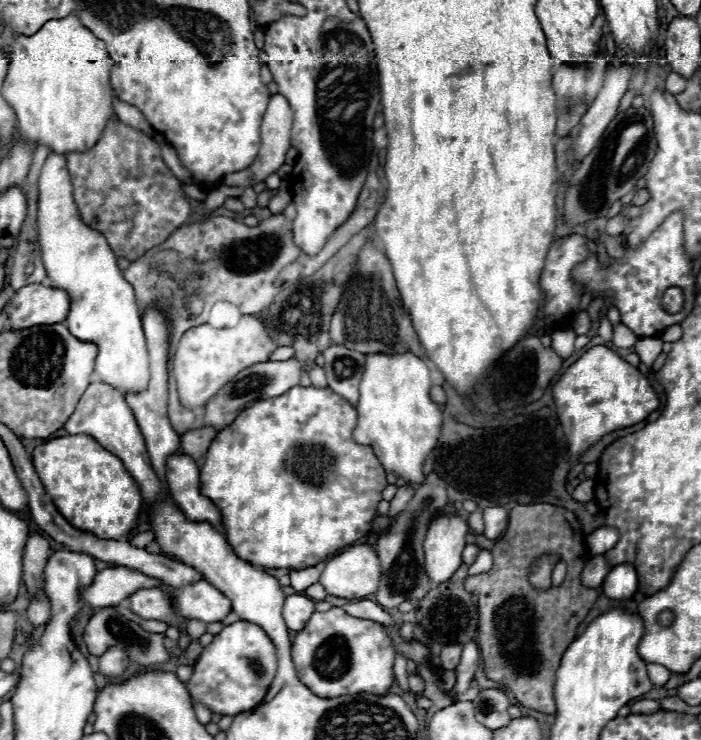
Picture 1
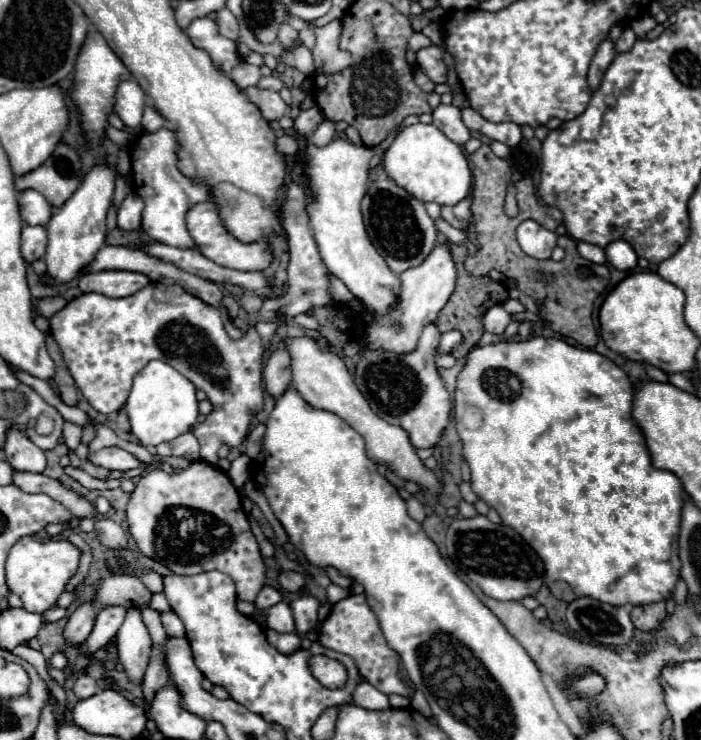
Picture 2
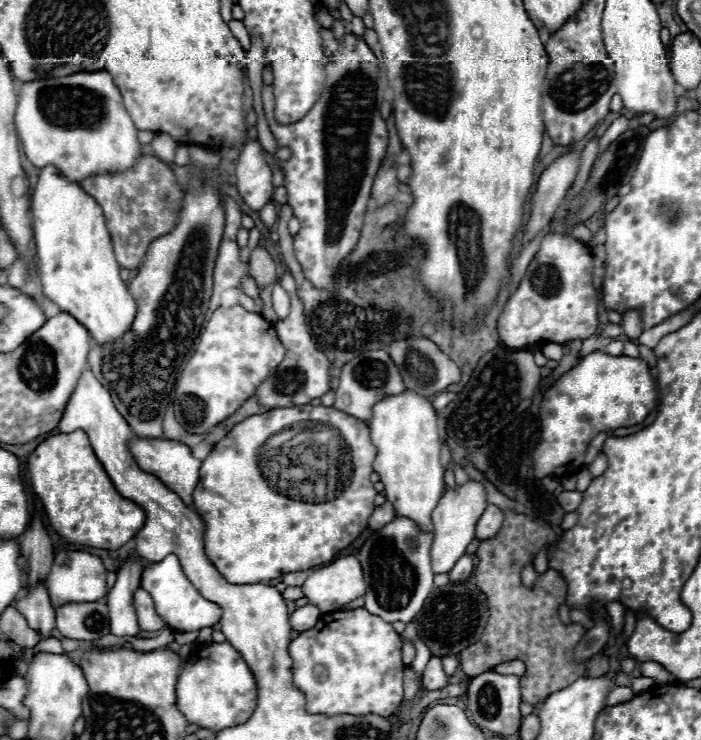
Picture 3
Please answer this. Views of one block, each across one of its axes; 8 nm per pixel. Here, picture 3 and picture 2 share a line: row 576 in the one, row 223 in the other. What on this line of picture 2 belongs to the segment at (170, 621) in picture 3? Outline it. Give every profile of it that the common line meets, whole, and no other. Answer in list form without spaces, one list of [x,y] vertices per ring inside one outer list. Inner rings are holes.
[[[160,128],[158,132],[150,134],[140,134],[136,138],[136,142],[130,146],[134,192],[144,200],[146,208],[142,212],[142,228],[152,240],[176,248],[196,248],[192,236],[186,230],[186,212],[198,202],[206,202],[210,198],[210,186],[196,186],[178,170],[176,148],[176,132],[168,128]]]

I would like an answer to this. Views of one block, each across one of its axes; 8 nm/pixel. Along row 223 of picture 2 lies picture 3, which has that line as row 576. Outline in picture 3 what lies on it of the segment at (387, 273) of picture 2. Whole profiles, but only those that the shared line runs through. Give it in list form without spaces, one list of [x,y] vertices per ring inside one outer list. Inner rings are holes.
[[[354,556],[338,558],[312,572],[302,584],[302,592],[312,606],[318,606],[322,612],[334,612],[364,596],[362,566]]]

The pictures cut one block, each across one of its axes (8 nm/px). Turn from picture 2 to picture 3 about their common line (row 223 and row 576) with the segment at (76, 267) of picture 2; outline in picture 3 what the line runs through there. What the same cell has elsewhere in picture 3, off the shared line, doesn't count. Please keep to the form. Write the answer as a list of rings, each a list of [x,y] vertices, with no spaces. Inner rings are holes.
[[[72,550],[58,552],[52,564],[52,572],[48,574],[46,588],[50,592],[54,608],[56,604],[66,604],[66,602],[84,602],[84,600],[98,602],[100,598],[106,596],[106,568],[98,556],[86,552],[72,552]]]

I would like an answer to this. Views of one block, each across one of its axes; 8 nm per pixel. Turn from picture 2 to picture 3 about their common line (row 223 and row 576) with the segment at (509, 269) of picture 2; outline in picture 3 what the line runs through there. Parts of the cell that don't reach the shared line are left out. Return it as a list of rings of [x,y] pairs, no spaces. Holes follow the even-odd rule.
[[[504,514],[506,520],[498,536],[484,540],[476,552],[478,566],[474,570],[472,582],[486,594],[490,618],[480,640],[460,652],[460,666],[472,678],[494,668],[500,662],[514,658],[522,660],[528,668],[528,674],[522,678],[522,700],[530,702],[530,698],[538,698],[538,686],[546,686],[546,692],[552,694],[570,686],[582,674],[598,676],[602,674],[602,670],[596,662],[572,666],[572,648],[584,636],[584,628],[580,624],[566,626],[558,618],[558,608],[566,598],[564,578],[556,570],[548,570],[538,576],[534,588],[526,588],[520,580],[524,562],[532,562],[534,556],[542,550],[542,546],[548,546],[556,540],[554,530],[548,524],[534,522],[524,514]]]

